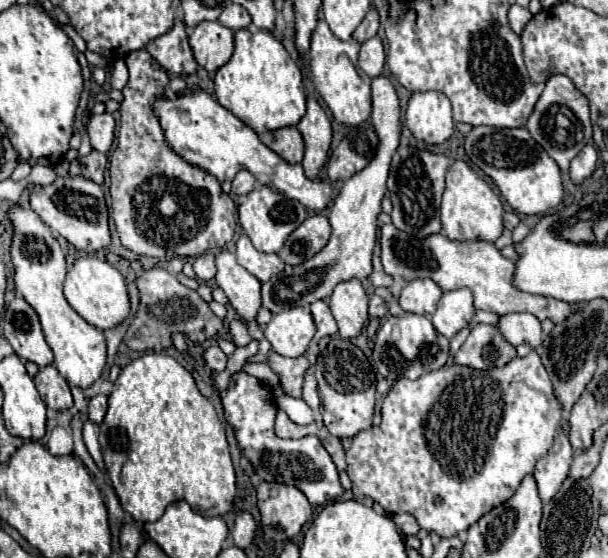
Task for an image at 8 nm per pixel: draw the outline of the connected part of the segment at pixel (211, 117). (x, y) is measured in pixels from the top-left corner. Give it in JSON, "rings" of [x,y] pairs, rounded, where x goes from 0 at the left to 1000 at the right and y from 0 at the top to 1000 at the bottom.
{"rings":[[[337,161],[314,165],[304,172],[285,172],[278,179],[262,176],[255,183],[255,201],[262,219],[268,222],[271,244],[294,280],[304,280],[317,294],[340,301],[360,326],[383,323],[390,308],[410,305],[423,326],[442,333],[449,344],[465,348],[495,362],[502,373],[515,380],[535,376],[548,358],[548,326],[541,319],[505,319],[495,294],[479,294],[465,287],[459,276],[442,269],[426,244],[403,226],[387,204],[367,194],[347,168]]]}

